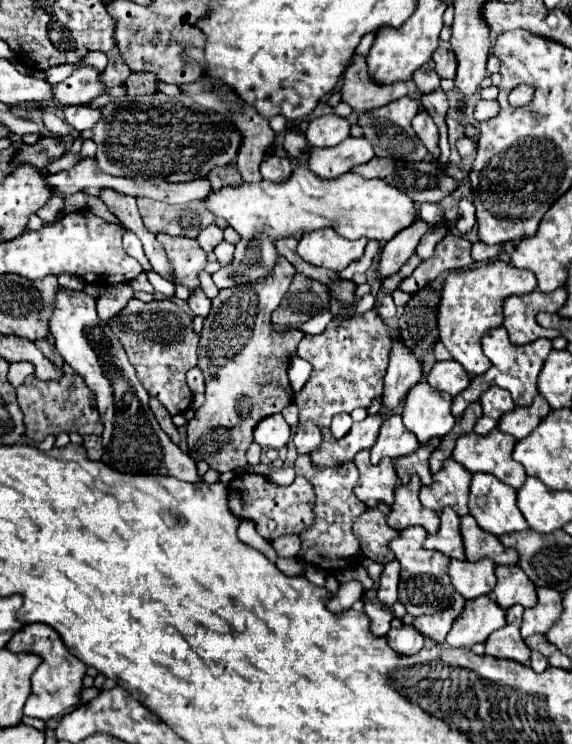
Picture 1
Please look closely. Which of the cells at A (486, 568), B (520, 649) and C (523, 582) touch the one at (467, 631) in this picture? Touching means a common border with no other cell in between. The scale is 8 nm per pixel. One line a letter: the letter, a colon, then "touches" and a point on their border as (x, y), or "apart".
A: touches (480, 595)
B: touches (498, 629)
C: touches (498, 604)

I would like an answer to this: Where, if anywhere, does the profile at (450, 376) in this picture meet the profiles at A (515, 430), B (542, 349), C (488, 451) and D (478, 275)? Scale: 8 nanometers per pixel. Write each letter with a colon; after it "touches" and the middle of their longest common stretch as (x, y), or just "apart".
A: apart
B: apart
C: apart
D: touches (462, 367)

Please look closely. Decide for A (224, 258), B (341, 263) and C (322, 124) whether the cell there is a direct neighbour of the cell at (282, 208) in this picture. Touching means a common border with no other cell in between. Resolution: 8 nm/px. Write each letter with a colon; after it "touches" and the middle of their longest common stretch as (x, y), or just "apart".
A: touches (231, 259)
B: touches (336, 233)
C: apart

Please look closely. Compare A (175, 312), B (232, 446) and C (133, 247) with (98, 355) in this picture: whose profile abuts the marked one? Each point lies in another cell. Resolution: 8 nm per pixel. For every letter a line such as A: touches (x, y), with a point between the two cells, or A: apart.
A: touches (128, 359)
B: touches (191, 458)
C: apart

